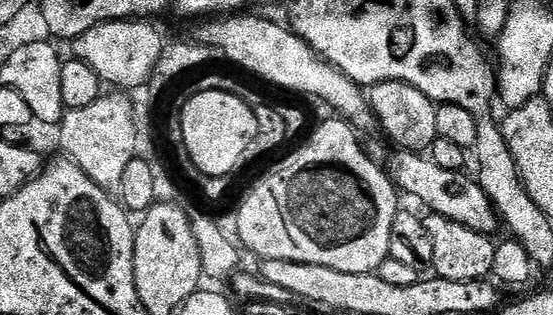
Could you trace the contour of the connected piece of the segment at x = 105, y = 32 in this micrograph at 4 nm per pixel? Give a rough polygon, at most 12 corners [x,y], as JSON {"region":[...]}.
{"region":[[146,19],[106,21],[73,56],[107,86],[141,90],[164,38]]}

